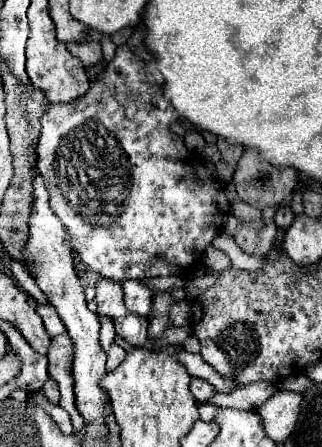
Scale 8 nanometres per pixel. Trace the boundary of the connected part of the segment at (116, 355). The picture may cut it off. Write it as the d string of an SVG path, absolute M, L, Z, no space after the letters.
M112 345L110 351L108 351L108 363L106 363L106 369L108 371L114 371L122 361L126 359L126 351L118 345Z

